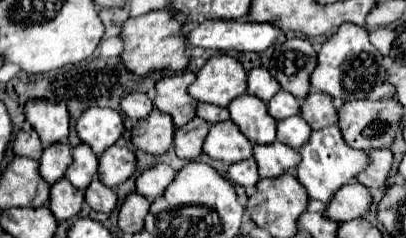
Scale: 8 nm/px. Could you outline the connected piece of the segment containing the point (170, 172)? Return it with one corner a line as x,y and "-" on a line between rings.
157,163
149,169
145,169
137,179
135,179
135,191
147,199
155,199
165,191
165,187
171,183
175,177
175,169
171,169
165,163

